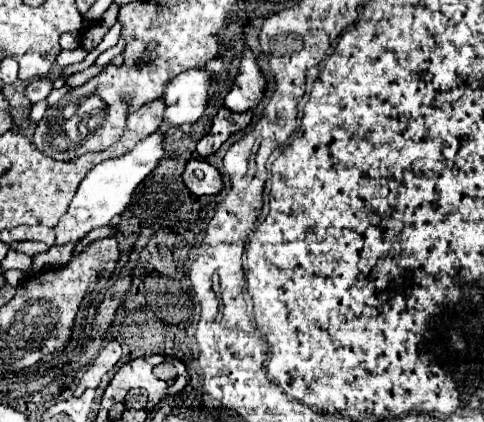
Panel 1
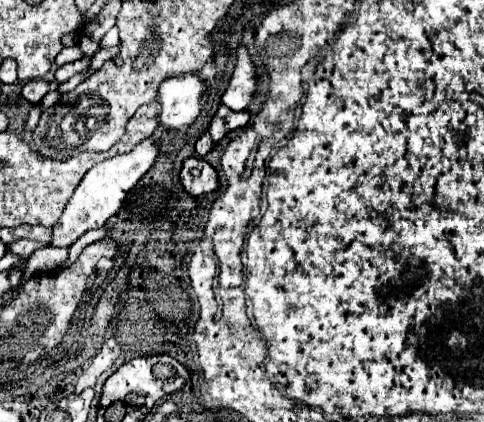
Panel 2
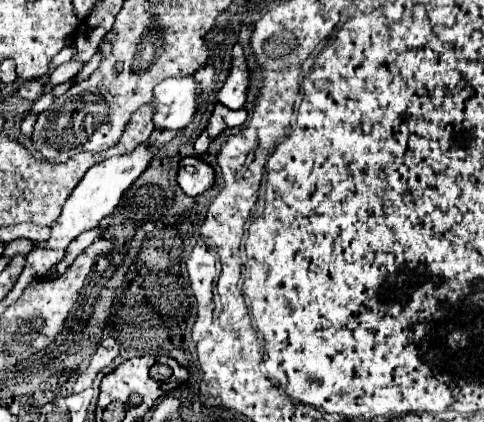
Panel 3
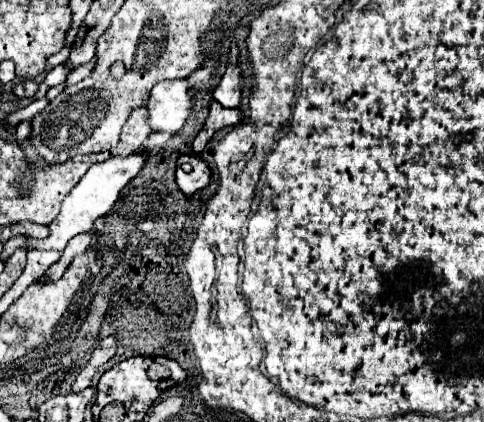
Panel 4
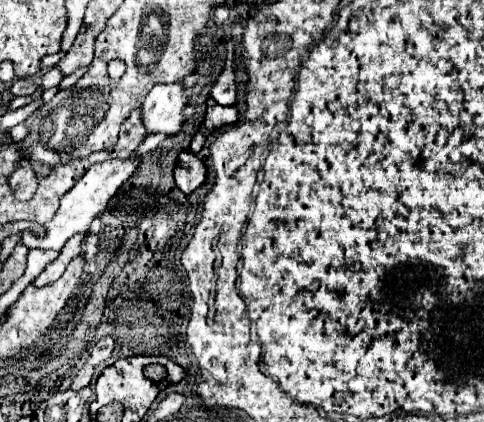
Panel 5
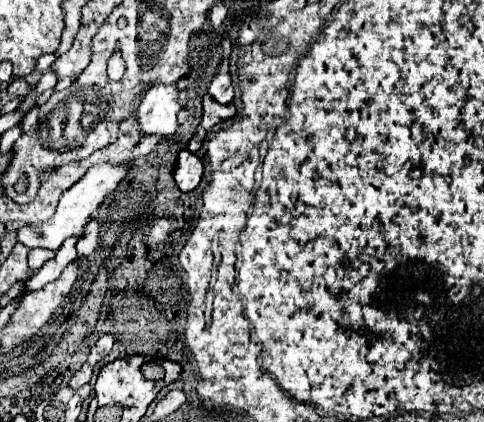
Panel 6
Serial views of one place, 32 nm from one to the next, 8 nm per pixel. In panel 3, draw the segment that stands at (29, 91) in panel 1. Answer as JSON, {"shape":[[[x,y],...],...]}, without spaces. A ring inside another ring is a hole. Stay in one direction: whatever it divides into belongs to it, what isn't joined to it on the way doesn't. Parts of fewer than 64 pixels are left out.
{"shape":[[[22,82],[22,84],[18,86],[16,94],[18,94],[20,98],[24,98],[24,100],[34,102],[34,100],[38,100],[40,94],[42,94],[42,82]]]}

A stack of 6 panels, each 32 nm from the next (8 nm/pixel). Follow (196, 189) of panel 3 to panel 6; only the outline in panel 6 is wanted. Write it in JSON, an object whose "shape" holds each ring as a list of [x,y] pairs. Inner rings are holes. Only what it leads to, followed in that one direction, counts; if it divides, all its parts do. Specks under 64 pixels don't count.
{"shape":[[[180,150],[174,166],[174,180],[182,192],[192,192],[202,180],[200,158],[188,150]]]}

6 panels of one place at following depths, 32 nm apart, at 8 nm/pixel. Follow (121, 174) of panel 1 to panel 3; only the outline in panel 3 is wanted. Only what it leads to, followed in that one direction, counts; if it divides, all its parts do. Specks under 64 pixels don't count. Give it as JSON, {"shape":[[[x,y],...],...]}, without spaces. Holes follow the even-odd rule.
{"shape":[[[140,144],[134,152],[130,152],[126,156],[112,156],[112,158],[100,162],[100,164],[94,164],[84,174],[80,184],[72,190],[68,200],[64,202],[60,218],[50,226],[50,230],[52,230],[50,238],[46,242],[34,242],[34,246],[36,248],[58,248],[58,250],[64,250],[70,244],[70,240],[74,240],[78,234],[96,228],[102,218],[112,214],[112,210],[120,202],[122,192],[146,170],[150,160],[152,160],[152,150],[146,144]]]}

